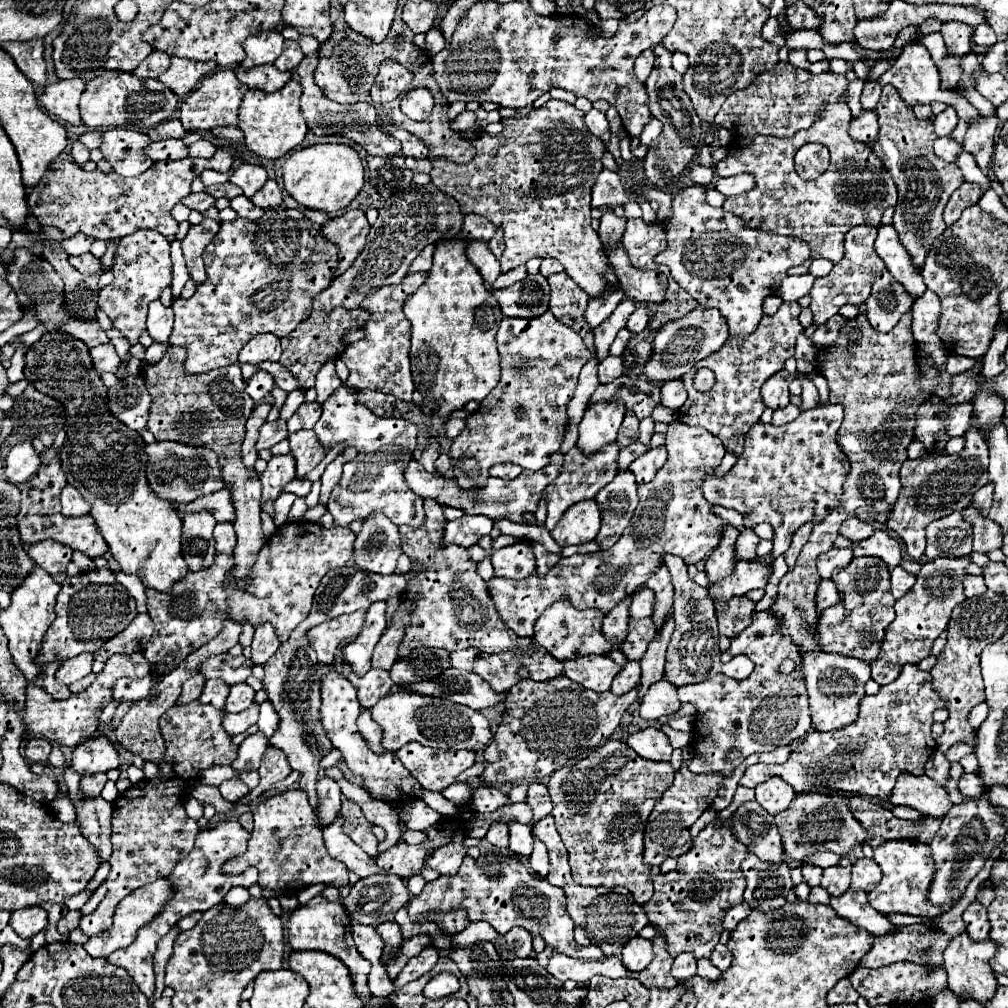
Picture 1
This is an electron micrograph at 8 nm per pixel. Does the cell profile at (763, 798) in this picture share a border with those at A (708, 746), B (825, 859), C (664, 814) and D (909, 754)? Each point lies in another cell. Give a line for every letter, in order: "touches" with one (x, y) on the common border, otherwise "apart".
A: apart
B: apart
C: apart
D: touches (782, 779)

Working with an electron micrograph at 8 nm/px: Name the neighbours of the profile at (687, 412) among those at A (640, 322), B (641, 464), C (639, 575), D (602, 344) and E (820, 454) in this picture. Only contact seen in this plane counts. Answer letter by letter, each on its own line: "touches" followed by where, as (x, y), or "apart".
A: apart
B: apart
C: touches (705, 430)
D: apart
E: touches (744, 437)

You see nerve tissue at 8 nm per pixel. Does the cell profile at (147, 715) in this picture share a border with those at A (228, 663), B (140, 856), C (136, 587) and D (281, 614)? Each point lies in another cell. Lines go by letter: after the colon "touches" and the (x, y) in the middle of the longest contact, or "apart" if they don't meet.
A: touches (210, 657)
B: touches (161, 733)
C: apart
D: touches (202, 644)

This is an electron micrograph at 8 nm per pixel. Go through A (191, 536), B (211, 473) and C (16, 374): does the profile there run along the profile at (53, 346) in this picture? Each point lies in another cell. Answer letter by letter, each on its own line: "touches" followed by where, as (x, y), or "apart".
A: touches (181, 545)
B: touches (149, 484)
C: touches (24, 363)

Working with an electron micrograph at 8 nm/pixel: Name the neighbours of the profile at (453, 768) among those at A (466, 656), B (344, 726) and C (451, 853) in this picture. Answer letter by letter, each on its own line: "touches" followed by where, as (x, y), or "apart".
A: apart
B: touches (408, 770)
C: apart

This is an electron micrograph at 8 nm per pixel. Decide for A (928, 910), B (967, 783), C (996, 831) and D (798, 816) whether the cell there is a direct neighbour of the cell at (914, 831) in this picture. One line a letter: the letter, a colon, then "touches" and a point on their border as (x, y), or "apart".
A: touches (902, 839)
B: apart
C: touches (937, 830)
D: touches (856, 820)

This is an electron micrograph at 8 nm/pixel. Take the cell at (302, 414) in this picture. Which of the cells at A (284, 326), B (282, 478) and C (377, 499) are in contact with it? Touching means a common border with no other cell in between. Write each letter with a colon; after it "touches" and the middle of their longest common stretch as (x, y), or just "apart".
A: apart
B: apart
C: touches (320, 416)

